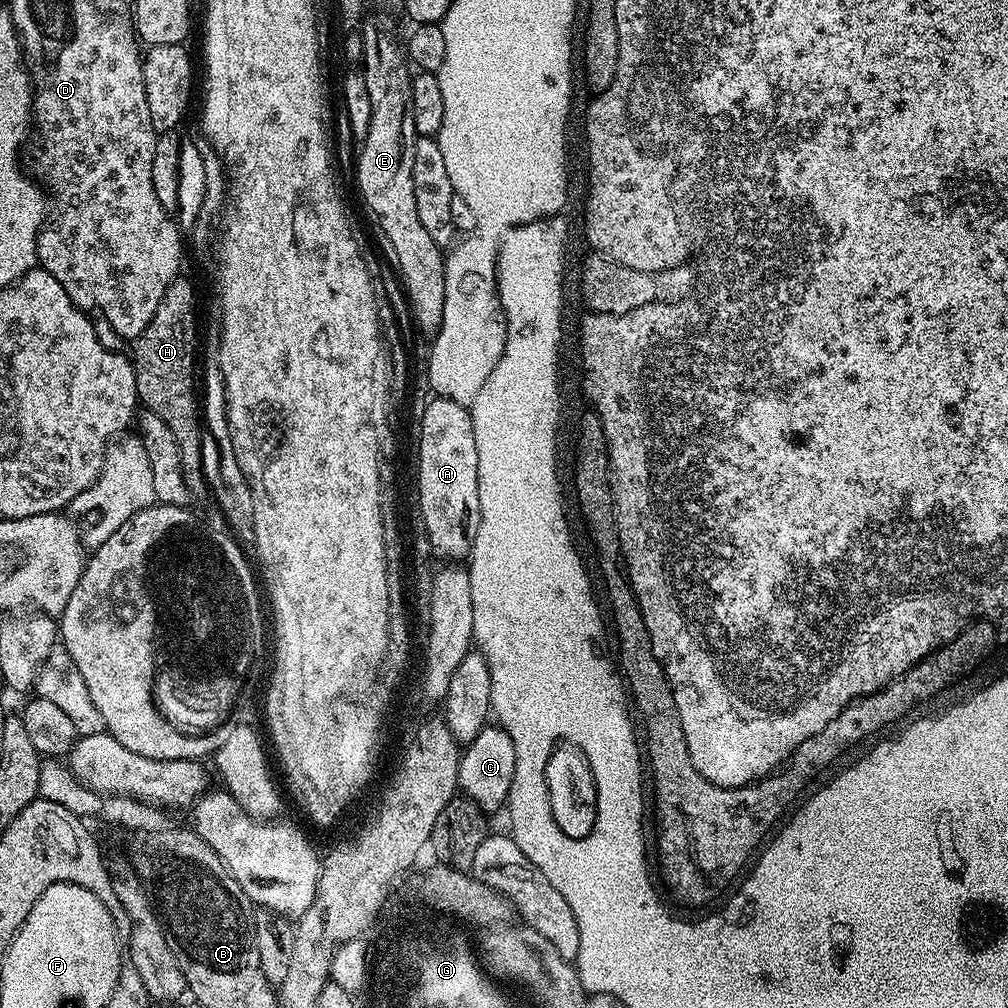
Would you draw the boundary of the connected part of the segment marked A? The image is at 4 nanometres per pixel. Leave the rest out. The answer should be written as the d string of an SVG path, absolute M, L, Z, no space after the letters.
M433 397L427 403L424 440L422 440L422 496L425 532L431 553L445 560L460 560L471 551L478 534L478 446L474 442L471 411L444 397Z

